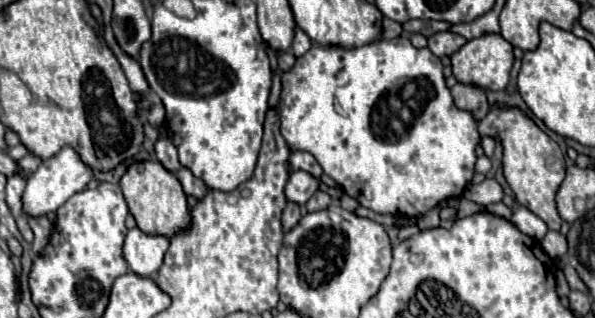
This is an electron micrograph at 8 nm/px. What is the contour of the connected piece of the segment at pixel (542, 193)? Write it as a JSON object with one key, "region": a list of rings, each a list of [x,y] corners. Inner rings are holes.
{"region":[[[491,109],[487,119],[479,123],[479,135],[491,135],[503,143],[503,175],[515,193],[519,205],[541,217],[551,231],[561,229],[561,215],[557,213],[555,195],[565,179],[565,157],[559,145],[545,135],[529,117],[519,109]]]}

